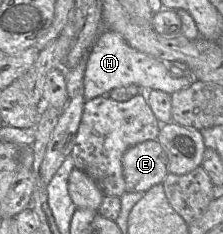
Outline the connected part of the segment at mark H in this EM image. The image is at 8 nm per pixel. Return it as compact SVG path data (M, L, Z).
M105 30L99 33L87 53L87 65L83 79L83 95L87 100L108 95L115 88L137 85L142 91L161 90L172 94L188 87L194 76L177 77L171 74L168 64L162 60L133 49L117 32Z

